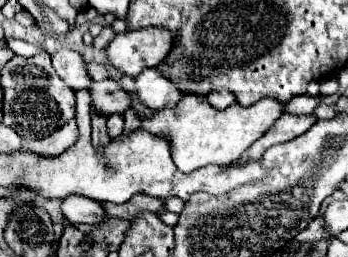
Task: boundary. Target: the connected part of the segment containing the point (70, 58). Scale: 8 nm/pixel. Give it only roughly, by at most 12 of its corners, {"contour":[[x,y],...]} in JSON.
{"contour":[[79,52],[51,56],[57,74],[73,88],[89,88],[91,76]]}

